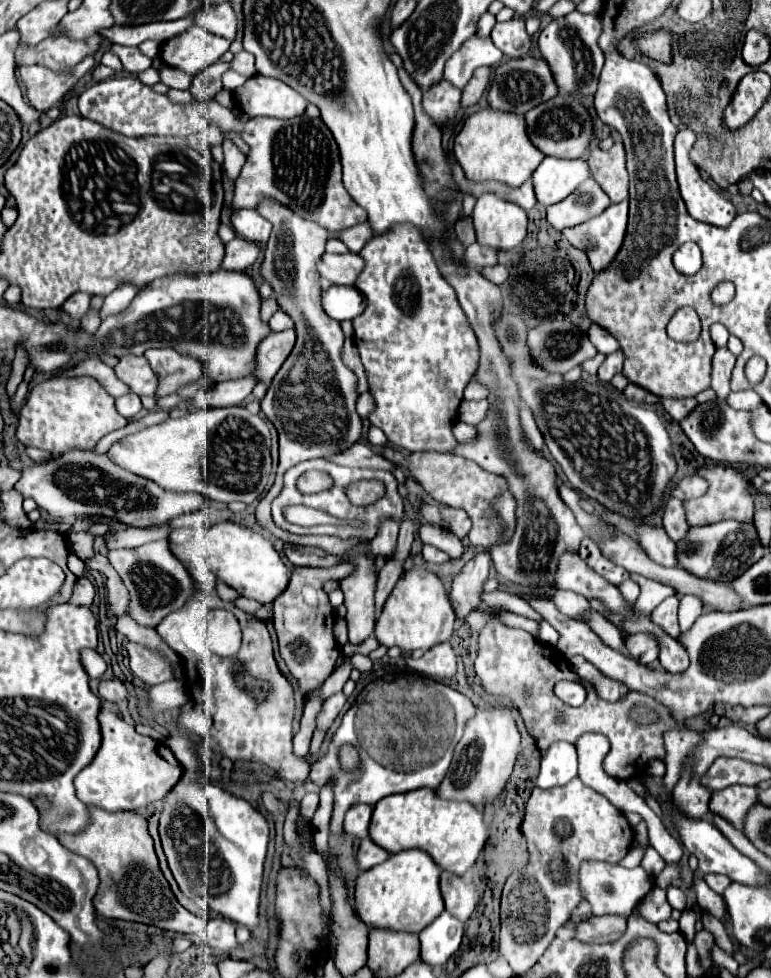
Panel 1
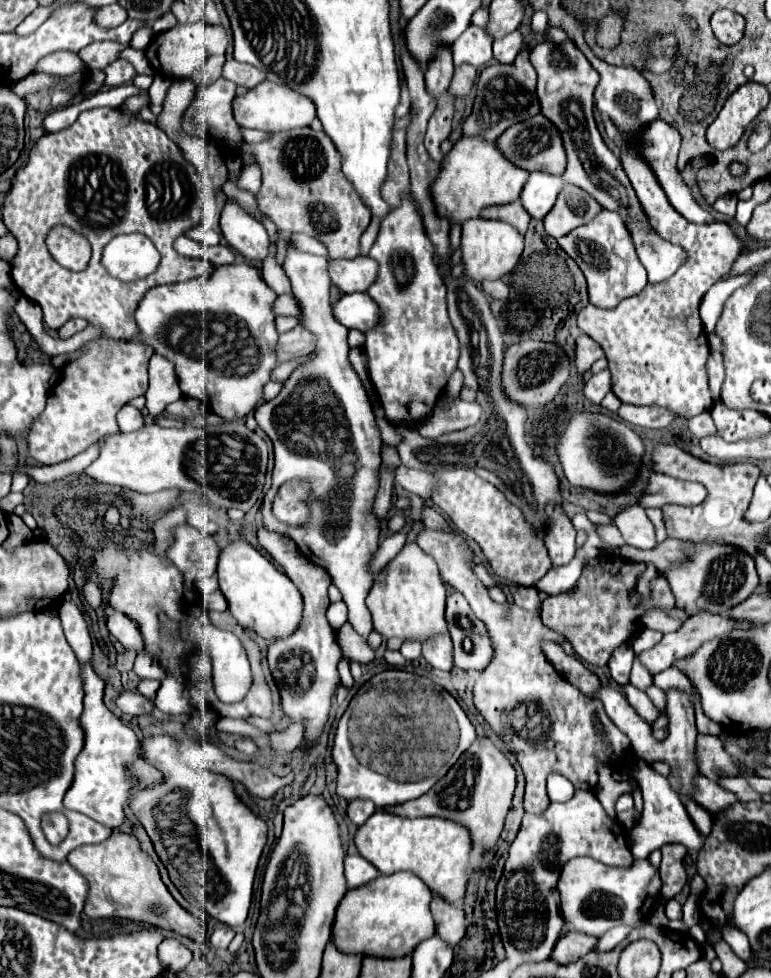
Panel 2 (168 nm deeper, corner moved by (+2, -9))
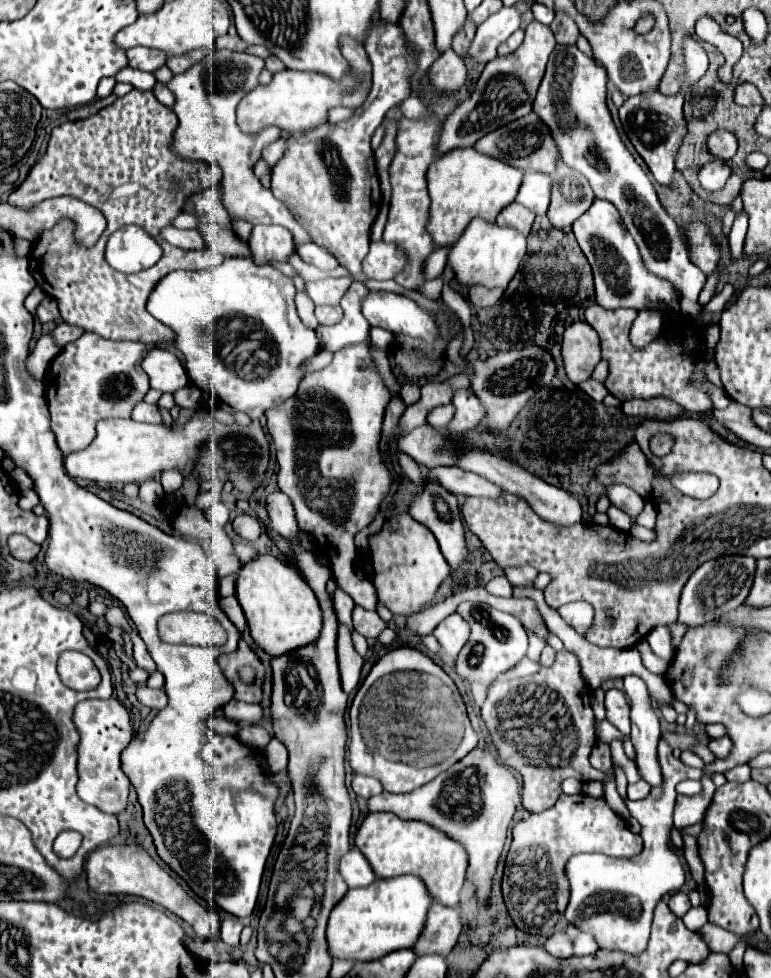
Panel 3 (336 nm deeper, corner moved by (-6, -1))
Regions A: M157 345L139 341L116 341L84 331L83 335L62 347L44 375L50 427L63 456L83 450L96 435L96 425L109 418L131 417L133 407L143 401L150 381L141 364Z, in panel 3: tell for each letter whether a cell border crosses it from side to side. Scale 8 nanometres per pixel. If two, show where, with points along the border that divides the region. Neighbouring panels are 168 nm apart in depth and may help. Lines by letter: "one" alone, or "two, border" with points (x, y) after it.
A: one

